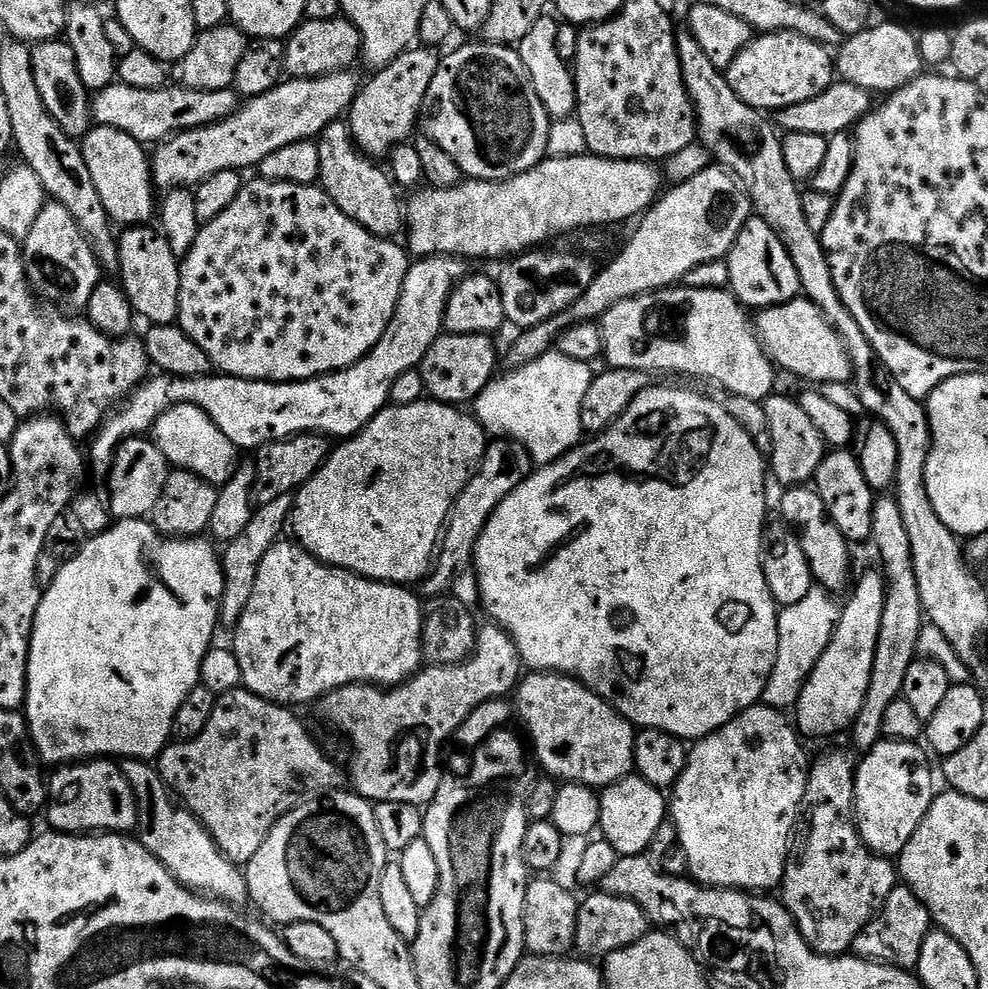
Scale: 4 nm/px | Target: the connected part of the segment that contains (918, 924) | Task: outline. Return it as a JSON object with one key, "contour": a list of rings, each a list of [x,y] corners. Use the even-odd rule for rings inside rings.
{"contour":[[[897,886],[890,890],[890,898],[880,907],[872,921],[854,938],[851,951],[867,960],[877,960],[893,964],[899,968],[915,969],[922,942],[928,932],[933,931],[932,916],[926,910],[924,903],[919,900],[912,889],[907,886]]]}

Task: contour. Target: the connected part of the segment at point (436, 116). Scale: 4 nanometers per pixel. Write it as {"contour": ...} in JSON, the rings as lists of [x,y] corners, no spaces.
{"contour":[[[491,42],[483,43],[464,44],[461,48],[454,49],[449,56],[445,55],[441,59],[438,66],[438,74],[434,74],[434,78],[430,82],[430,90],[426,90],[424,95],[424,104],[420,107],[420,115],[418,117],[418,128],[427,139],[433,140],[438,146],[442,146],[442,150],[446,150],[446,154],[450,154],[450,158],[454,158],[454,162],[465,177],[474,180],[508,180],[512,176],[517,176],[526,170],[530,170],[535,164],[539,164],[541,160],[545,159],[548,151],[548,135],[551,130],[550,117],[542,106],[538,94],[534,94],[534,86],[526,74],[526,66],[522,66],[522,58],[519,51],[512,46],[493,44]]]}

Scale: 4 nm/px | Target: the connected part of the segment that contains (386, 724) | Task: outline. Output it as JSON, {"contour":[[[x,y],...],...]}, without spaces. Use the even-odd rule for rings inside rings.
{"contour":[[[484,622],[479,625],[476,634],[476,650],[468,657],[467,660],[459,664],[434,664],[431,666],[424,666],[419,669],[415,674],[408,677],[402,684],[397,684],[392,687],[377,686],[375,684],[347,684],[341,688],[335,689],[323,697],[319,701],[318,707],[324,711],[324,716],[337,728],[340,732],[345,732],[348,735],[348,740],[352,743],[352,765],[346,768],[347,775],[350,777],[351,787],[354,789],[357,796],[363,800],[371,802],[373,805],[381,804],[382,802],[406,802],[407,804],[414,804],[417,806],[427,806],[428,803],[434,798],[434,794],[438,792],[440,785],[440,777],[442,775],[442,752],[440,756],[440,747],[444,743],[453,739],[455,730],[458,726],[462,726],[462,722],[468,715],[480,707],[482,704],[489,702],[499,701],[504,698],[504,695],[511,693],[517,687],[518,681],[521,679],[522,661],[518,650],[514,646],[511,636],[504,631],[498,624],[491,622]]]}

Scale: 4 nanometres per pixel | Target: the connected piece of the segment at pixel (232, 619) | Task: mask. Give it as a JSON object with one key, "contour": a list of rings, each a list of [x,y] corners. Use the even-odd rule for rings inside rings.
{"contour":[[[287,492],[274,502],[266,502],[259,505],[253,511],[250,522],[246,525],[246,530],[238,534],[238,538],[227,541],[222,548],[222,563],[224,566],[224,593],[220,599],[220,624],[234,626],[242,618],[246,610],[246,602],[250,602],[250,594],[254,594],[254,578],[258,574],[258,566],[262,558],[285,535],[286,525],[289,523],[292,514],[293,493]]]}

